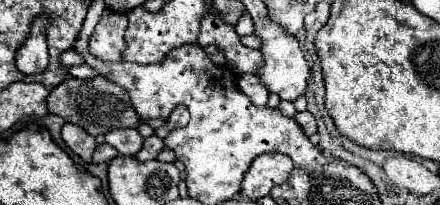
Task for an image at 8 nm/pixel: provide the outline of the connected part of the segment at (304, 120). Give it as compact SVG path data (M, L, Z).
M304 111L304 113L296 113L294 119L296 119L296 123L302 127L302 131L304 131L308 137L316 133L316 119L314 119L308 111Z

